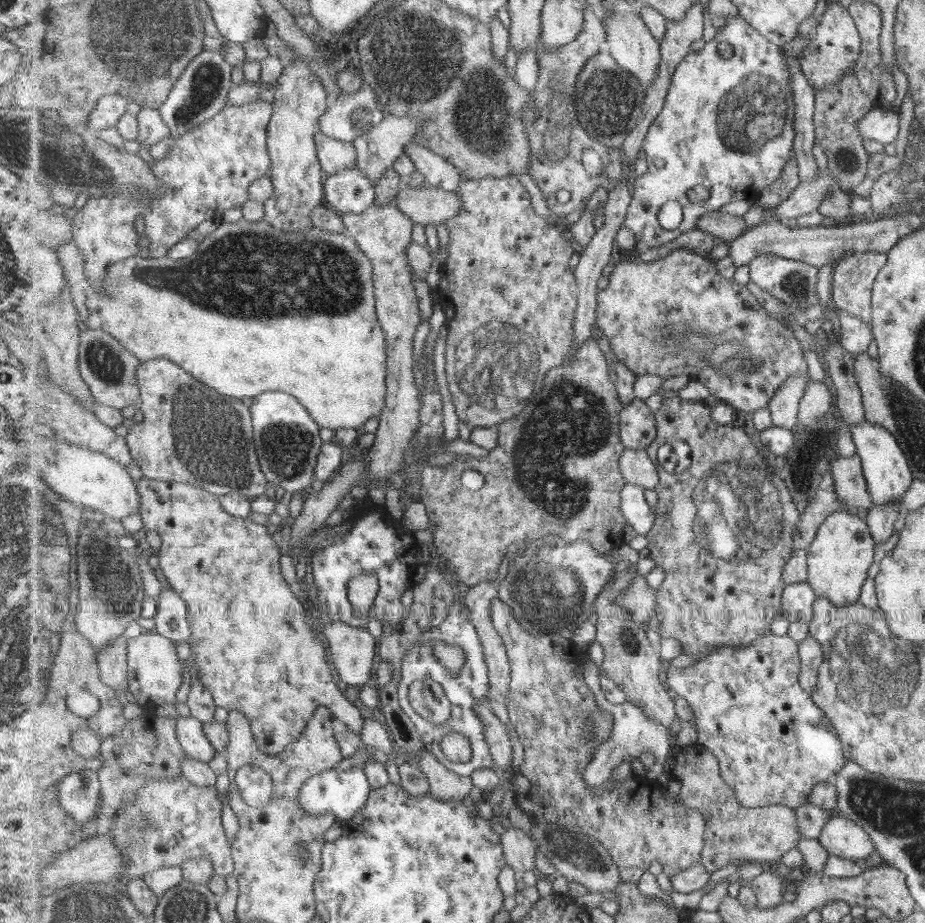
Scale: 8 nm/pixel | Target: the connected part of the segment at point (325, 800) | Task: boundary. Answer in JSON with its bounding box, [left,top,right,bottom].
[299,768,371,820]

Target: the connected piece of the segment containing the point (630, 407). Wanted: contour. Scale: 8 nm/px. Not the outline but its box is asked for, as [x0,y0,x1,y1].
[621,398,657,449]

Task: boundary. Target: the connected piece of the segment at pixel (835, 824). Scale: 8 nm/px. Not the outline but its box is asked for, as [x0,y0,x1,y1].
[819,814,873,860]

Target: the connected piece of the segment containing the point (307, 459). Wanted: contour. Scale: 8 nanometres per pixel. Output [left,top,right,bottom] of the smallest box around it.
[253,392,324,499]

